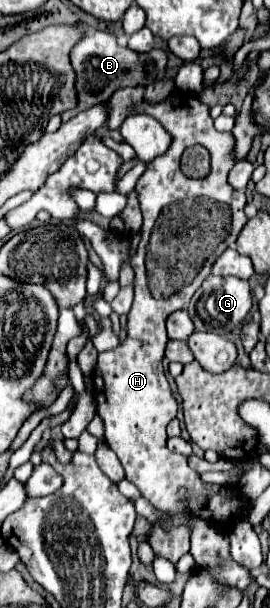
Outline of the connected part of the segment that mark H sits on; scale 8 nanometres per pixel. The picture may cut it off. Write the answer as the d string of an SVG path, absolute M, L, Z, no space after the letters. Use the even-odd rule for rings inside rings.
M176 90L168 100L160 104L140 104L136 108L138 112L152 114L172 136L172 146L166 150L166 154L154 158L146 172L140 176L136 190L138 190L138 200L140 200L140 210L144 216L142 224L142 238L140 244L130 258L130 266L134 268L136 280L134 280L134 304L128 312L128 336L122 346L114 350L106 350L98 354L98 366L94 370L94 400L96 400L96 412L104 420L104 438L106 444L116 452L118 460L124 466L126 480L130 480L156 510L166 512L168 516L172 514L188 514L192 518L200 518L206 522L214 522L218 526L234 526L240 522L246 514L246 498L242 496L236 486L222 486L222 484L208 484L200 478L198 472L192 472L188 466L186 458L182 454L170 452L166 446L168 438L166 428L172 418L176 418L176 400L170 392L170 384L164 376L164 348L166 348L166 318L176 312L184 310L196 292L196 288L204 282L204 278L210 274L212 264L216 258L226 250L234 248L238 234L242 232L244 224L248 222L244 216L244 206L246 206L246 196L242 190L234 190L228 184L228 172L236 164L234 158L234 134L232 132L218 132L214 128L214 122L208 114L208 106L198 100L198 96L192 94L182 94ZM192 144L202 144L210 150L212 158L212 172L202 178L202 180L190 180L180 172L180 156L184 148ZM178 488L186 488L190 498L182 502L178 498Z

